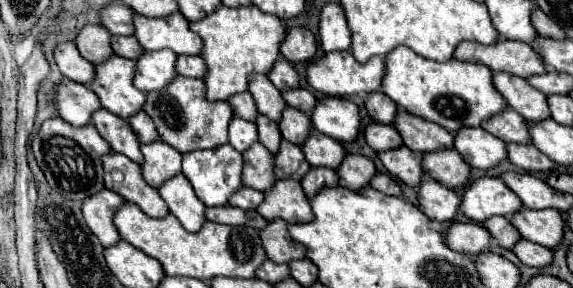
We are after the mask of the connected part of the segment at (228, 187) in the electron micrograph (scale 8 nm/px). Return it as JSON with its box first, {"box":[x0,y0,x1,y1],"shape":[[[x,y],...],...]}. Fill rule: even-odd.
{"box":[183,145,243,207],"shape":[[[221,145],[207,151],[191,151],[183,155],[183,175],[189,179],[195,195],[207,207],[227,205],[229,197],[237,189],[241,189],[241,169],[243,169],[243,157],[231,145]]]}

